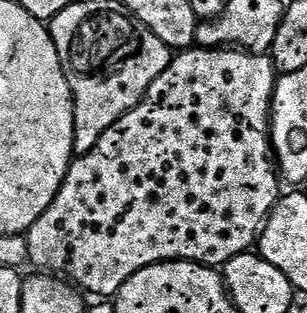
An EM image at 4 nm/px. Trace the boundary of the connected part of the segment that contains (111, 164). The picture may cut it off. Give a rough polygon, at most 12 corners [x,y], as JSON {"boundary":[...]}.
{"boundary":[[183,49],[25,232],[91,297],[281,196],[270,54]]}

